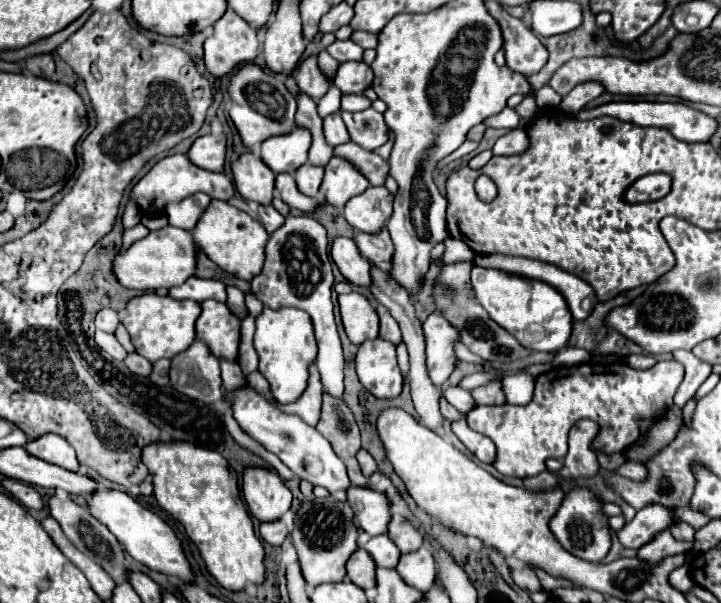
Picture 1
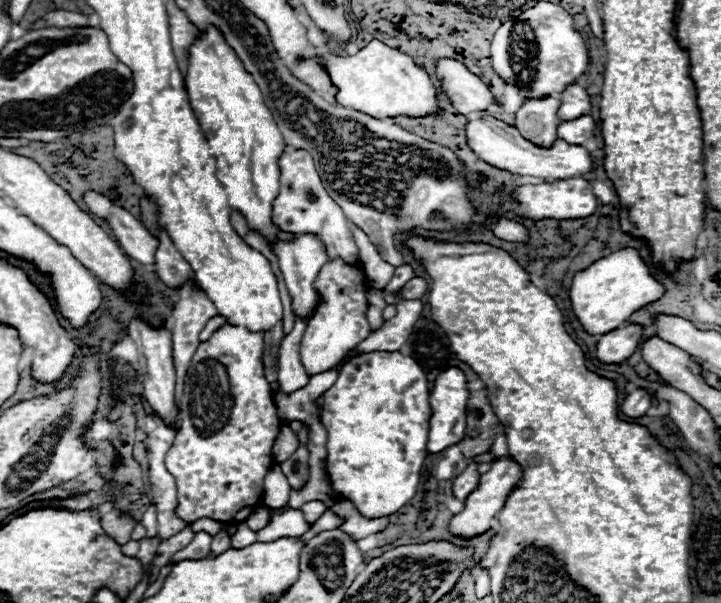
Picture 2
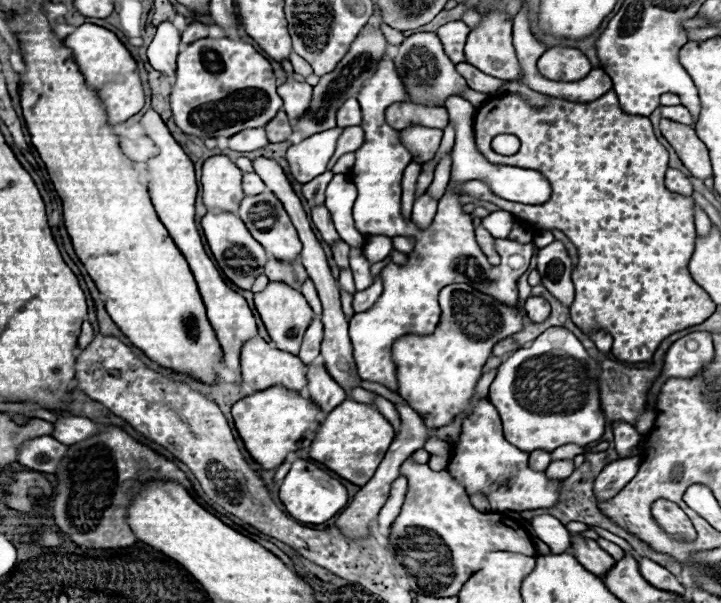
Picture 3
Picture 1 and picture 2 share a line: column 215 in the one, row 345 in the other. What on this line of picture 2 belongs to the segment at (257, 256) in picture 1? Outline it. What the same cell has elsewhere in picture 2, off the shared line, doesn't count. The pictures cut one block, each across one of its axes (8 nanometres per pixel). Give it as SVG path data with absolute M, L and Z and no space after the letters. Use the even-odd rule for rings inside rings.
M224 324L208 342L198 346L192 358L180 398L180 428L164 460L178 488L176 514L186 524L192 524L200 518L212 518L218 522L244 522L262 504L264 476L274 464L272 448L282 426L272 400L270 384L264 378L262 336L264 332L252 334L242 326Z

